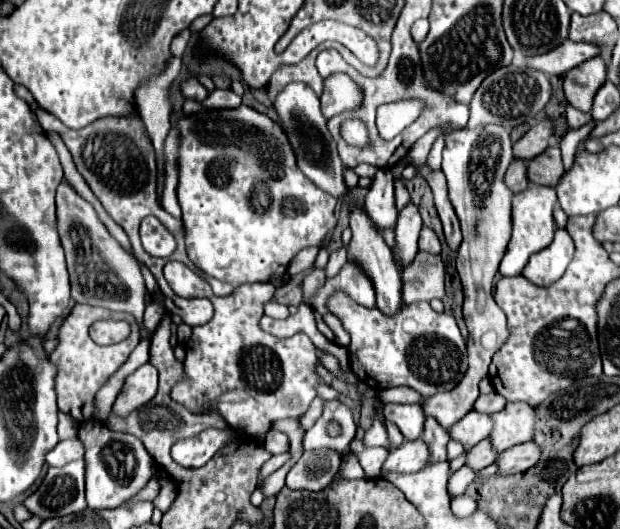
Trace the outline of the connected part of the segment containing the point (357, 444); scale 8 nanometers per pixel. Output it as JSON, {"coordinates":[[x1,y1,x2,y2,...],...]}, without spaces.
{"coordinates":[[357,436,351,442,351,452,357,454,359,464,363,466,367,478,377,478,381,474,381,466,383,466,383,462,387,458,387,450,385,448,369,448,369,446,365,446,363,438]]}

